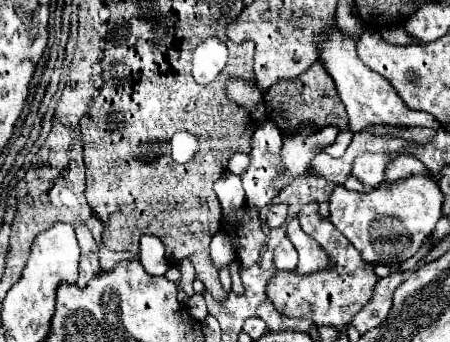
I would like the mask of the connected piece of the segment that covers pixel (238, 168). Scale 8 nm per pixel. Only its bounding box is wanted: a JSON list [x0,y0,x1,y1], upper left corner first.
[228,153,248,175]

